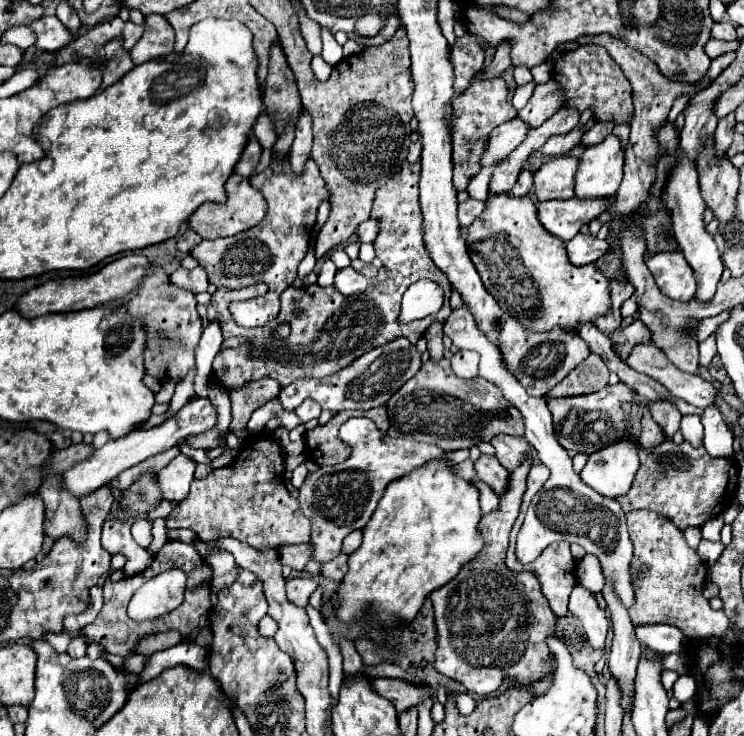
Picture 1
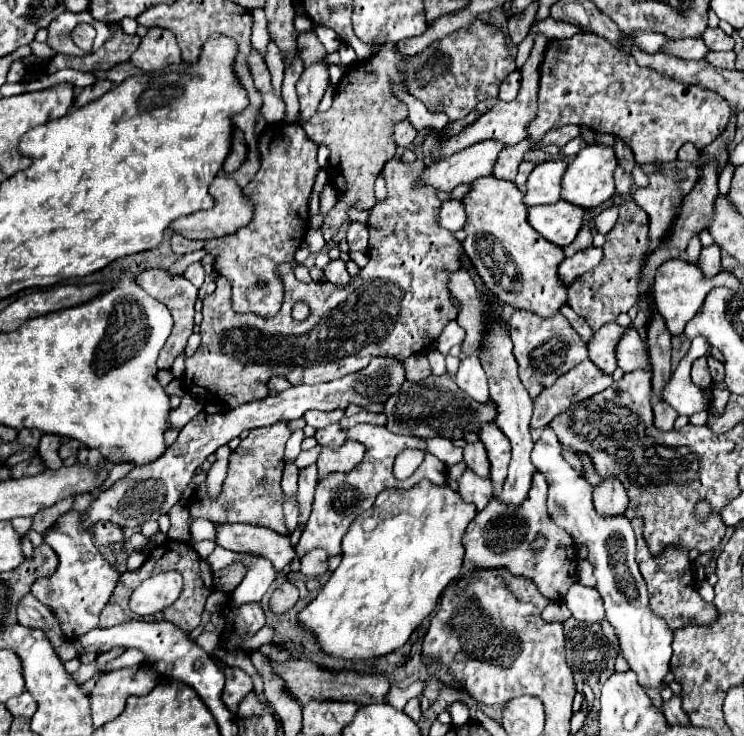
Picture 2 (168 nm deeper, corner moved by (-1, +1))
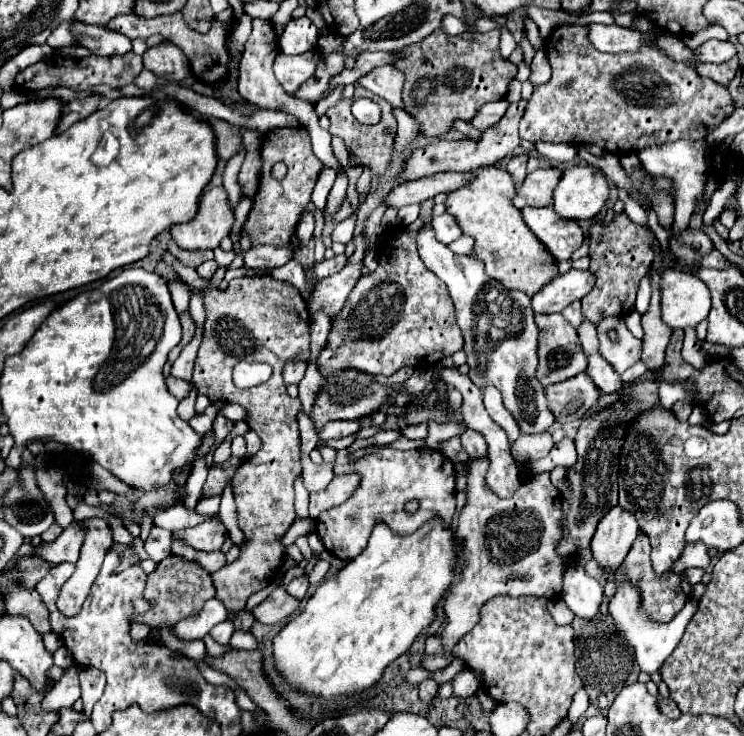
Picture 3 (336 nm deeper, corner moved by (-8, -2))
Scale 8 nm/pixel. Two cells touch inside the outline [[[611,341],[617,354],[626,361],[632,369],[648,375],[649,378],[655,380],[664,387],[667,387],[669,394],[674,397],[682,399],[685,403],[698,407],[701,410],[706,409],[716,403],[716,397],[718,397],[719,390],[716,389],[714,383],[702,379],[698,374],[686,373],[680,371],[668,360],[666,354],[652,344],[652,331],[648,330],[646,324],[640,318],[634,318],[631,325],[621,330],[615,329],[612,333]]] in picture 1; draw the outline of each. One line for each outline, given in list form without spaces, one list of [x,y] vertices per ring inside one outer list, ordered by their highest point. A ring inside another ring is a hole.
[[[634,318],[631,325],[621,330],[615,329],[611,341],[617,354],[626,360],[632,349],[641,344],[651,343],[652,331],[648,330],[646,324],[640,318]]]
[[[652,342],[634,347],[625,361],[632,369],[661,383],[667,387],[669,394],[693,407],[703,410],[716,403],[719,390],[714,383],[702,379],[698,374],[680,371]]]

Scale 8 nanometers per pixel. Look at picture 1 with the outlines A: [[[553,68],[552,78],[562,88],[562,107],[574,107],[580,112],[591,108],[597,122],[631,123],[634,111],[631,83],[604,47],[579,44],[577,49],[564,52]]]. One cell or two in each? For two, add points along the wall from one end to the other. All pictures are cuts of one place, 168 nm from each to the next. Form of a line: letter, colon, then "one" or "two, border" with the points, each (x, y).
A: one

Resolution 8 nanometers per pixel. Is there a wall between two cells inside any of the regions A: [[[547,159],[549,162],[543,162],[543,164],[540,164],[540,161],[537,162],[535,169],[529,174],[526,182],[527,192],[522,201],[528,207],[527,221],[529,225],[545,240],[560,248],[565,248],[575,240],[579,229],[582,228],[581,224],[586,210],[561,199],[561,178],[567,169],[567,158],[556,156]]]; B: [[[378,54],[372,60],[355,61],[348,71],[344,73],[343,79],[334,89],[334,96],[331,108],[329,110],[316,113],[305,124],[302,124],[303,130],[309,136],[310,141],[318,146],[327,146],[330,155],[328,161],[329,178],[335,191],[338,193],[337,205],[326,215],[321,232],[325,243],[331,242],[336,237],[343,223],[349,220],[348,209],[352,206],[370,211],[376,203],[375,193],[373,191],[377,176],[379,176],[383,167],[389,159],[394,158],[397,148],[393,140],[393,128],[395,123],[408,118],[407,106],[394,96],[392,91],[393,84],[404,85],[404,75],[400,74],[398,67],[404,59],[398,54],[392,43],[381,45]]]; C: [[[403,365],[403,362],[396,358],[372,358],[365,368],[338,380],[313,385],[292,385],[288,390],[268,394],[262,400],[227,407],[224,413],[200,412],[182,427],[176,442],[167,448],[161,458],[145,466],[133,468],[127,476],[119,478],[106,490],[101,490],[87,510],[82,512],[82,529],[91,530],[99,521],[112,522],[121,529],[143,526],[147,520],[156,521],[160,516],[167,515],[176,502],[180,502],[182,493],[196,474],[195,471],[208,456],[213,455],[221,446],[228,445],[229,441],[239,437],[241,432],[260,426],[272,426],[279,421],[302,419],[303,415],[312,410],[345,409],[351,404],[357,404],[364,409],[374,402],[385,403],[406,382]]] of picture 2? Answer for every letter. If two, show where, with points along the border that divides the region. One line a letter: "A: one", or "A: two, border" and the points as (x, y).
A: two, border (560, 199), (552, 203), (535, 204), (528, 207)
B: one
C: one

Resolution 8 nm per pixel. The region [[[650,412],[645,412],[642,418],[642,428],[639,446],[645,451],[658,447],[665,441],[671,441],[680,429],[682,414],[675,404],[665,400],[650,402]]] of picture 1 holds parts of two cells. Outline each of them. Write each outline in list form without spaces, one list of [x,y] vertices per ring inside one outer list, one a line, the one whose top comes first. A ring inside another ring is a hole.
[[[665,400],[650,402],[652,420],[664,430],[665,441],[671,441],[674,434],[680,429],[682,414],[675,404],[667,403]]]
[[[645,412],[642,422],[639,446],[645,449],[645,451],[650,451],[664,442],[664,430],[660,426],[657,426],[657,423],[652,420],[649,412]]]

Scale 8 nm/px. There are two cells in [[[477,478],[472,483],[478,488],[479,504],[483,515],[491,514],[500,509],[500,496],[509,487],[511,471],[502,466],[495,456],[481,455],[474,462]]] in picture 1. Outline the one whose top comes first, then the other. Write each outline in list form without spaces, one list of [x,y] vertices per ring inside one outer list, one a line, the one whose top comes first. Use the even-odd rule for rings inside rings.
[[[481,455],[474,462],[477,479],[486,483],[498,496],[504,495],[509,487],[511,471],[502,466],[495,456]]]
[[[472,479],[472,483],[478,488],[479,504],[483,515],[491,514],[492,512],[500,509],[500,496],[496,495],[494,491],[486,483],[480,481],[480,479]]]

